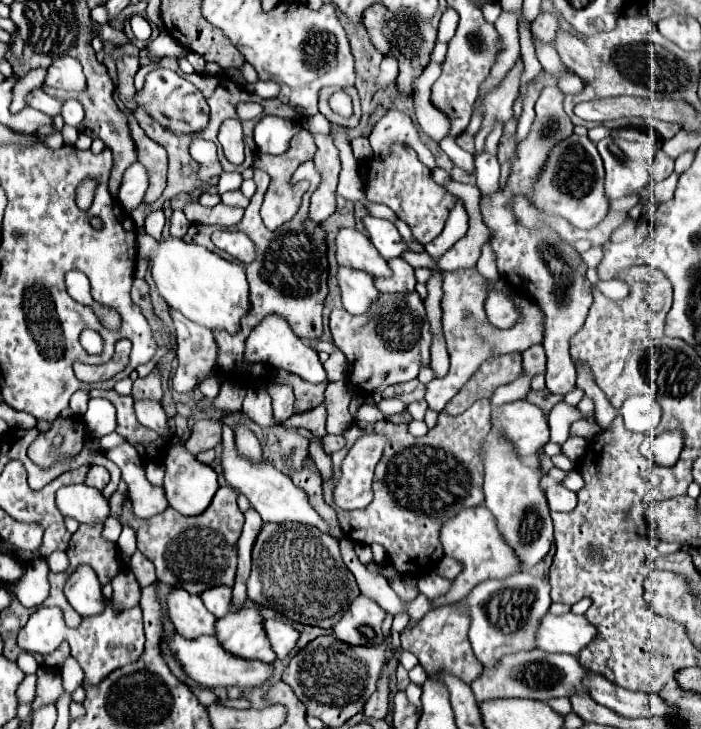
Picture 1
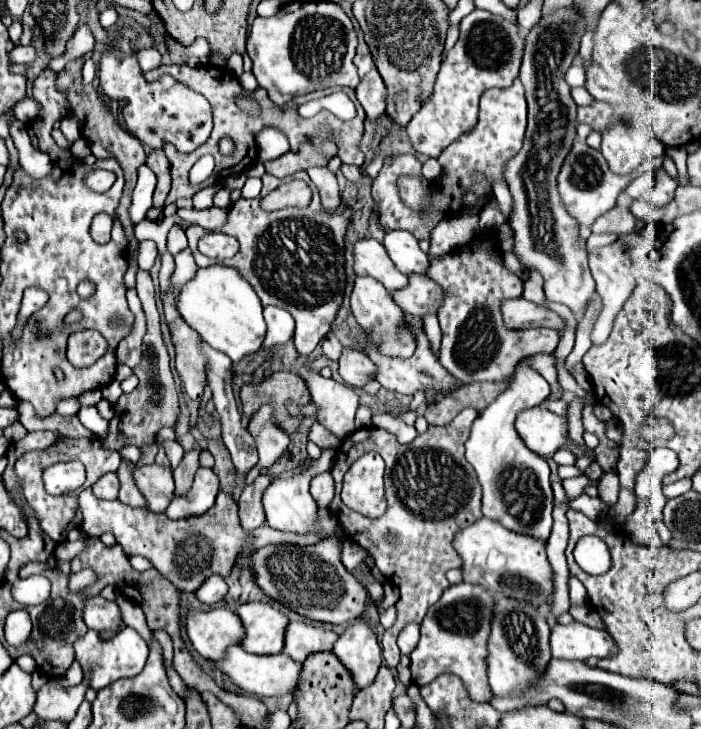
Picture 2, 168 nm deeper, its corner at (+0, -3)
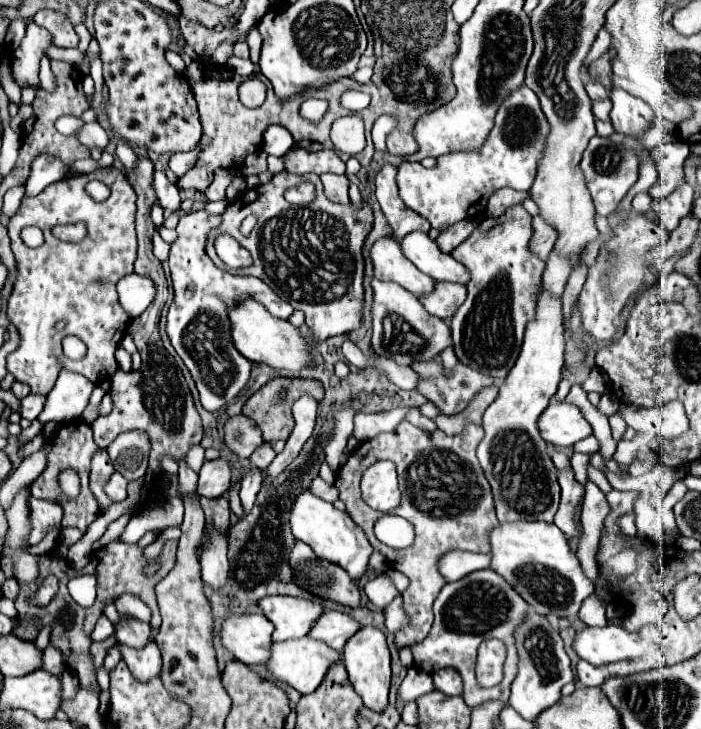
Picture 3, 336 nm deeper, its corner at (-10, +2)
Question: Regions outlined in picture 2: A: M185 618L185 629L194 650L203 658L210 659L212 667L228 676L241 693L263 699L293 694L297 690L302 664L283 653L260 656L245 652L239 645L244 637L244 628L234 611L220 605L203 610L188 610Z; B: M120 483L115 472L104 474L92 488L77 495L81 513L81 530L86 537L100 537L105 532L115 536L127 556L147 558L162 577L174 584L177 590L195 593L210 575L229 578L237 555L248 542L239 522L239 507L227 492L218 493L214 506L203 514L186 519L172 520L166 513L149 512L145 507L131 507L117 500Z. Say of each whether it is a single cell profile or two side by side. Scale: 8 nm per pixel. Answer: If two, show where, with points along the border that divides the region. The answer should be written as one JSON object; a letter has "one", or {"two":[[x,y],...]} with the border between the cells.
{"A":{"two":[[238,645],[231,644],[221,657],[210,659]]},"B":{"two":[[92,488],[91,491],[98,497],[116,500]]}}

